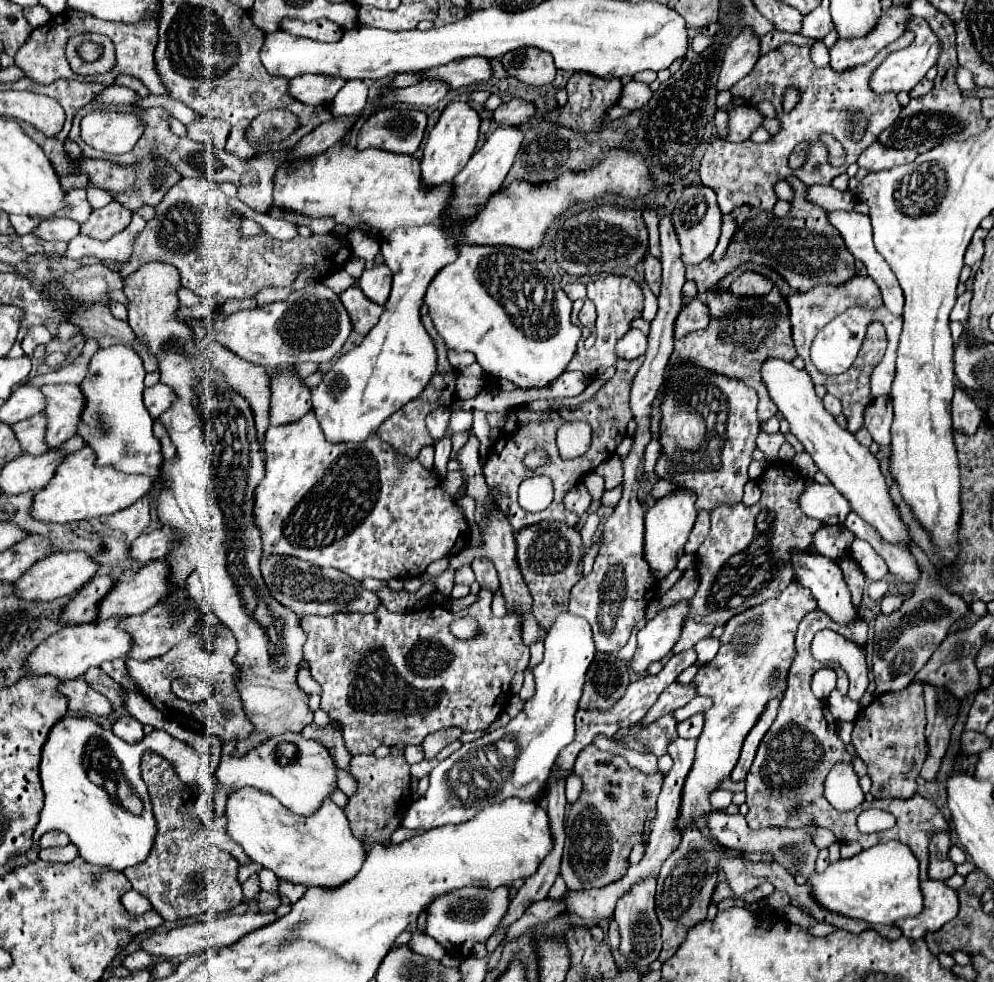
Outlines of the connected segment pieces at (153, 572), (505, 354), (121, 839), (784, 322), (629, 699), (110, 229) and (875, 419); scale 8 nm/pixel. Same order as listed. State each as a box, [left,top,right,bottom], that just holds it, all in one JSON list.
[[98,558,170,618],[424,244,580,390],[32,716,200,872],[666,288,796,422],[556,650,696,778],[80,202,130,240],[864,396,894,446]]

